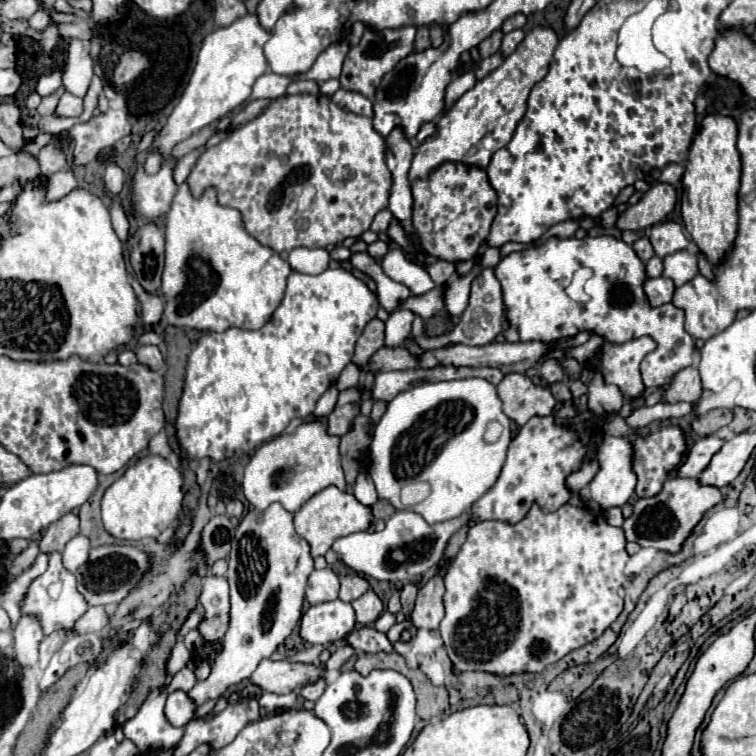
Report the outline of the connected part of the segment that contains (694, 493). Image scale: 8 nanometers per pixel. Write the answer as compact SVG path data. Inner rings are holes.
M670 477L664 483L664 489L656 497L638 499L634 503L634 513L628 517L622 525L626 539L636 541L642 547L654 547L658 551L666 551L670 555L680 553L684 541L692 535L698 521L704 517L708 509L718 505L722 501L722 491L718 487L702 485L698 477L694 479L682 479L682 477Z

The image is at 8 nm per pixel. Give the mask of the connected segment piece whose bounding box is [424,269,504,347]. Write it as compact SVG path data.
M482 269L482 273L472 281L472 293L470 293L470 303L466 311L462 313L462 319L454 327L452 333L444 337L434 337L434 339L424 339L432 343L434 347L442 347L444 343L464 343L464 345L490 345L496 335L502 333L502 319L504 319L504 301L502 301L502 287L500 281L496 279L492 269Z

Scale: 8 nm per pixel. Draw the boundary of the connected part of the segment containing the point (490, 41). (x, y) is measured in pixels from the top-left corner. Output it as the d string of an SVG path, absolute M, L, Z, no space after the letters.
M494 31L488 39L484 39L482 43L480 43L480 57L490 57L490 55L494 55L498 49L500 49L500 43L502 43L502 37L504 37L504 33L502 31Z

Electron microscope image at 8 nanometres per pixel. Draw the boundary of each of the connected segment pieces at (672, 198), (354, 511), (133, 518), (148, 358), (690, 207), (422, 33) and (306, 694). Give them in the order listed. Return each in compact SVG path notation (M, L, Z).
M656 183L650 187L642 199L628 207L624 213L618 217L618 229L632 229L640 231L646 227L652 227L660 223L676 205L676 189L668 183Z
M326 487L312 499L308 499L296 513L294 513L294 527L298 535L302 535L310 547L312 547L312 557L324 555L332 543L340 537L346 537L354 531L366 531L372 525L372 509L362 505L352 493L340 491L338 487Z
M146 455L126 469L126 473L116 479L102 497L102 523L104 529L126 541L140 541L146 537L158 537L166 527L170 527L178 513L182 511L182 473L172 467L160 455Z
M140 345L136 349L136 357L138 357L138 363L150 367L152 371L164 369L164 357L162 357L160 349L154 345Z
M720 113L704 117L698 135L692 141L686 171L682 177L682 219L698 249L710 263L720 263L722 255L734 245L738 231L738 189L740 189L740 153L736 149L738 123Z
M424 26L417 27L415 38L415 51L421 52L424 49L430 47L430 35L428 35L428 29Z
M320 679L320 681L312 683L312 685L306 685L306 687L302 687L300 695L302 695L304 699L308 699L308 701L316 701L316 699L322 695L324 687L326 687L326 681L324 681L324 679Z

